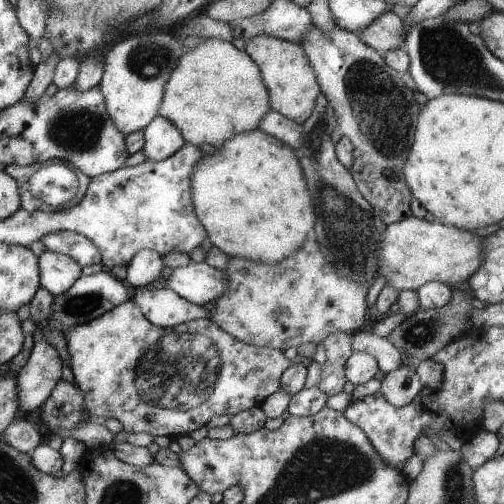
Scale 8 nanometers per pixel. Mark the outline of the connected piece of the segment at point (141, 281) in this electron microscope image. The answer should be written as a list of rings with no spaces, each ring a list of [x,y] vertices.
[[[142,249],[126,267],[127,277],[125,281],[132,289],[135,287],[147,287],[152,280],[158,279],[162,270],[160,253],[155,250]]]

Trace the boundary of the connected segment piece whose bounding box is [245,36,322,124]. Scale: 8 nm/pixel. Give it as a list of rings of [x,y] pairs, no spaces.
[[[256,36],[245,45],[246,52],[259,64],[262,71],[264,86],[271,96],[272,110],[296,120],[297,124],[303,124],[311,117],[322,87],[312,70],[312,64],[308,62],[308,54],[304,54],[302,44],[280,40],[274,36]]]

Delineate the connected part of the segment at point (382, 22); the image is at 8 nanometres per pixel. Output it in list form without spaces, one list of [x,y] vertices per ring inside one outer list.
[[[392,10],[384,12],[376,22],[366,26],[359,38],[383,54],[385,51],[400,49],[407,39],[406,30],[404,30],[403,20]]]

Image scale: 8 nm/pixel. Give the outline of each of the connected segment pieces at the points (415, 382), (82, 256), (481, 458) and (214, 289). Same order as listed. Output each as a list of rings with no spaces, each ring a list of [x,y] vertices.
[[[400,367],[381,376],[379,391],[396,408],[404,408],[414,401],[420,390],[423,390],[422,382],[414,367]]]
[[[70,231],[52,232],[46,234],[40,242],[44,242],[48,251],[66,254],[82,267],[100,264],[102,260],[100,248],[82,234]]]
[[[484,429],[477,430],[470,440],[463,439],[461,448],[463,461],[468,462],[468,466],[475,472],[481,464],[494,456],[499,444],[496,433]]]
[[[190,261],[188,266],[171,269],[166,276],[168,288],[198,306],[216,302],[228,290],[228,278],[223,270],[204,262]]]

